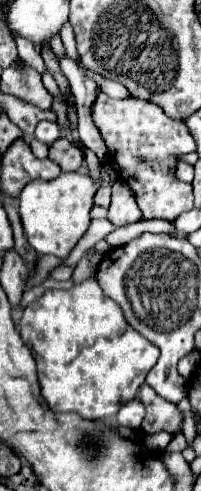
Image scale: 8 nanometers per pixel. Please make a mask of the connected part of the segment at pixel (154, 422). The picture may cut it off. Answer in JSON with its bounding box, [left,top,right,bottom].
[139,386,183,434]

